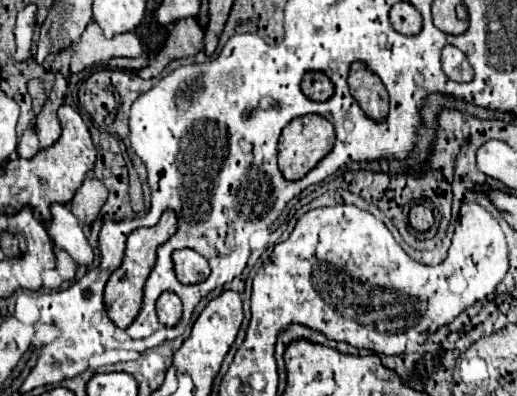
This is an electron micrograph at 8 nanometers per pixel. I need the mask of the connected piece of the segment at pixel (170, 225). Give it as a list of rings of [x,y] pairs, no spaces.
[[[166,210],[162,214],[162,218],[158,220],[158,224],[154,224],[150,228],[138,228],[128,236],[124,260],[122,260],[120,268],[110,276],[110,280],[106,284],[106,292],[104,292],[104,304],[106,304],[108,316],[118,328],[128,328],[136,320],[138,312],[142,310],[142,290],[144,290],[146,278],[150,276],[150,270],[154,268],[156,250],[158,250],[158,246],[162,246],[162,242],[168,242],[176,234],[176,230],[178,230],[176,214],[172,210]]]

